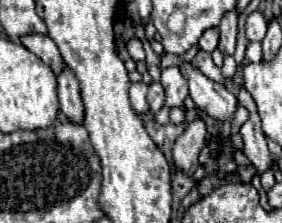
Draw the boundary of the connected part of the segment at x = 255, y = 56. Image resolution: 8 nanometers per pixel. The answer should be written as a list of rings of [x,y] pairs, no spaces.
[[[250,43],[248,49],[246,49],[242,67],[246,67],[248,63],[260,63],[260,61],[262,61],[262,49],[260,49],[260,43]]]

